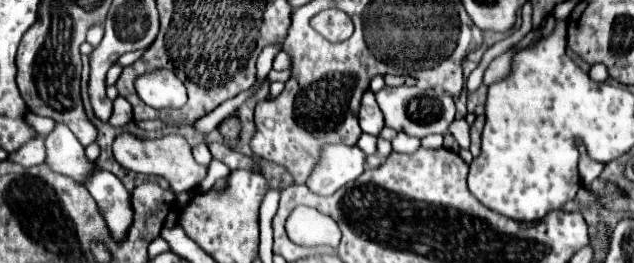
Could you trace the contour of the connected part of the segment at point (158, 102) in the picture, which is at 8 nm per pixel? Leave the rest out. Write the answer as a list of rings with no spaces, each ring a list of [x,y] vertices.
[[[154,69],[136,77],[134,87],[138,97],[154,109],[180,109],[186,103],[184,83],[168,69]]]

